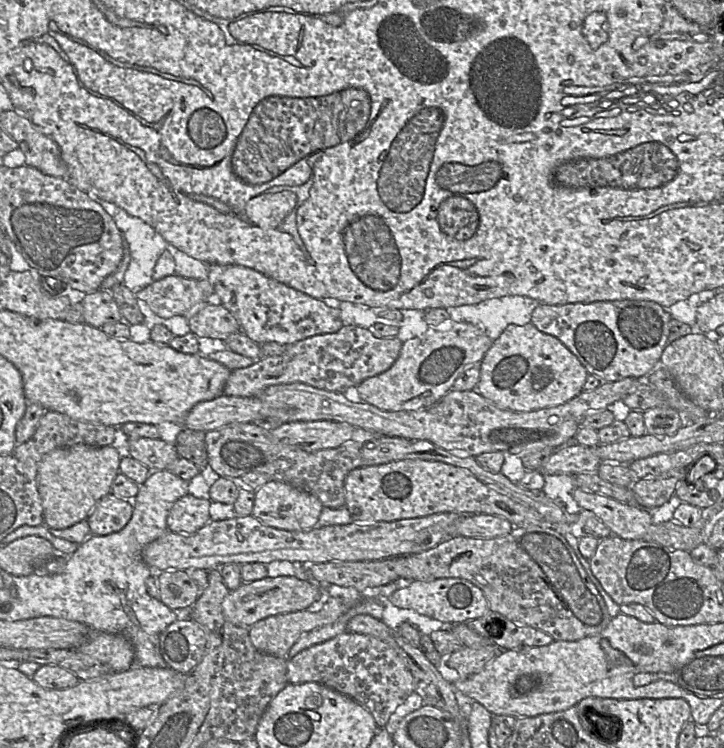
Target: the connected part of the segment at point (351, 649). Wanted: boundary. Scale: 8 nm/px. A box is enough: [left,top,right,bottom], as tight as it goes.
[287,630,414,728]

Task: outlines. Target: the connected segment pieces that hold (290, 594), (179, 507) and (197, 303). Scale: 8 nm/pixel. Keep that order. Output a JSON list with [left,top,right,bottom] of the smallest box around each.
[[222,576,323,628],[166,494,211,534],[135,274,216,319]]

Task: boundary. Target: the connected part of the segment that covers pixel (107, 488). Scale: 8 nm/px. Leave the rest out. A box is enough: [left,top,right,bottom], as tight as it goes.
[37,444,120,529]

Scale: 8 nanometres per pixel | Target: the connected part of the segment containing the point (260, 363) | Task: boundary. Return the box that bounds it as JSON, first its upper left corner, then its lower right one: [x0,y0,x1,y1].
[223,325,402,397]

